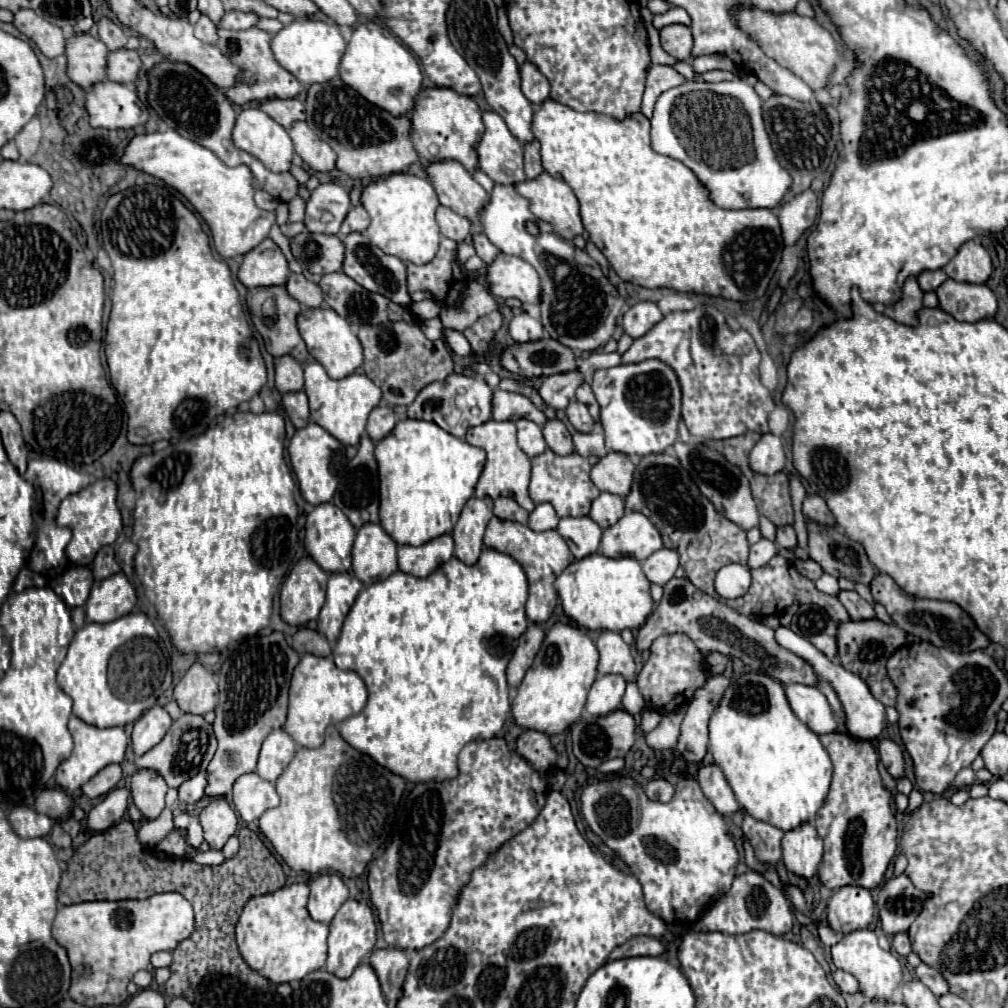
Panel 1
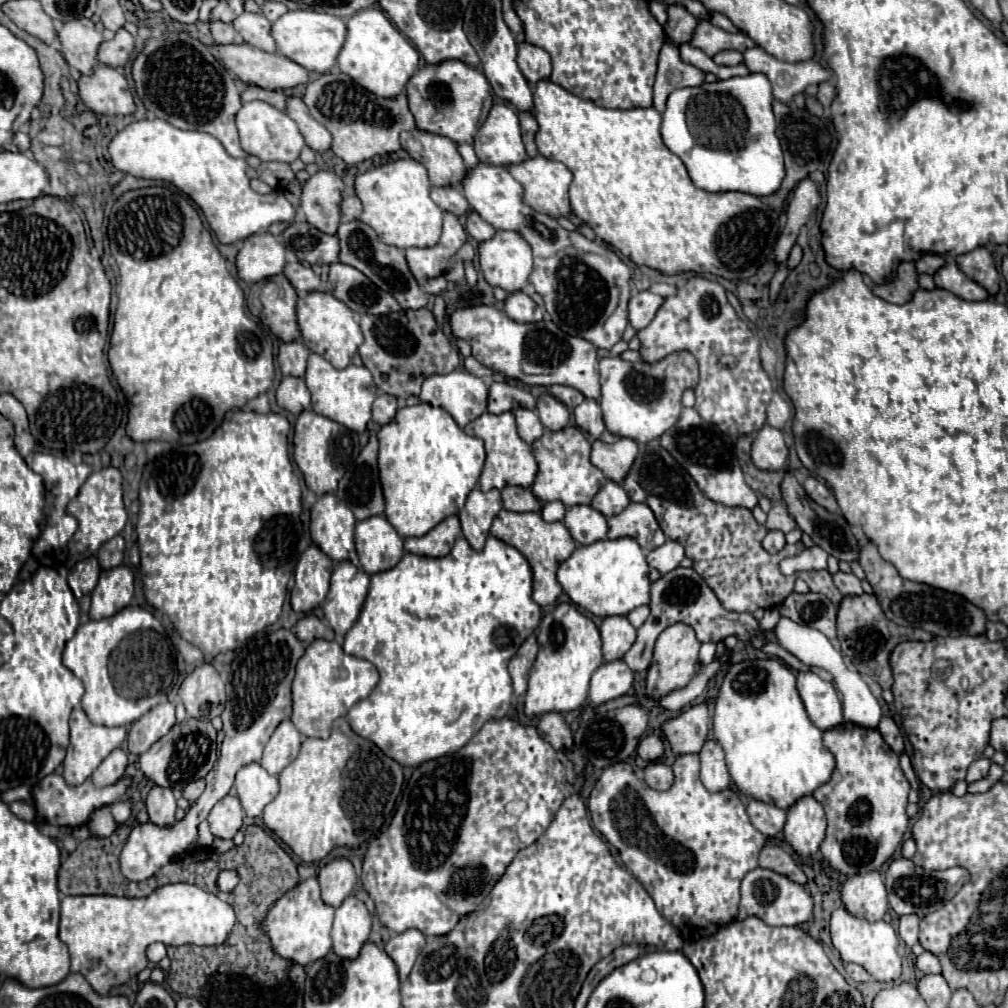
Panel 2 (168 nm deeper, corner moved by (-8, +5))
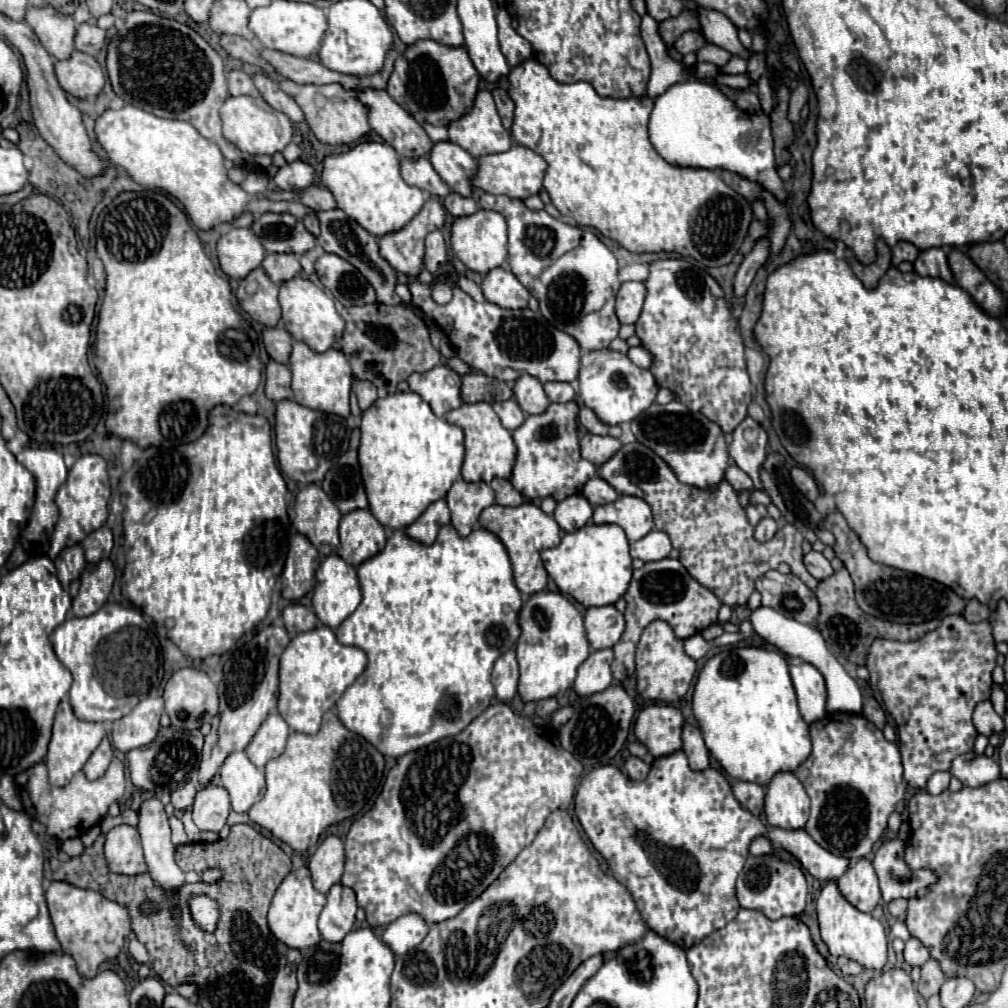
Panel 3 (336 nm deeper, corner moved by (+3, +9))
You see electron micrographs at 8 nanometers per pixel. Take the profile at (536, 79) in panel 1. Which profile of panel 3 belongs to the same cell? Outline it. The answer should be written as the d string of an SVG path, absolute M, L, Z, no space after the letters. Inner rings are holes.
M504 8L498 10L496 20L498 20L500 48L502 48L502 54L508 60L508 64L514 68L514 66L530 60L532 58L532 46L530 46L530 42L526 42L526 38L522 38L512 28L512 20L510 20L510 16L508 16L508 12Z

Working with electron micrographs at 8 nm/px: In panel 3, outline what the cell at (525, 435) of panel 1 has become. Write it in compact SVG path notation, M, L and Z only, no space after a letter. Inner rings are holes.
M506 400L506 402L496 402L494 404L494 410L498 414L498 418L502 420L504 428L508 428L510 432L514 432L518 426L522 426L522 422L526 420L524 412L520 410L518 402L514 400Z

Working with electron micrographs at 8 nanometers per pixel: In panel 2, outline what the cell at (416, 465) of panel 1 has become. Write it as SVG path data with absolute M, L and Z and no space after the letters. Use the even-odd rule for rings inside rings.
M415 404L399 408L395 418L381 426L377 440L385 516L401 538L427 534L449 514L459 514L485 462L481 438L467 436L443 408Z

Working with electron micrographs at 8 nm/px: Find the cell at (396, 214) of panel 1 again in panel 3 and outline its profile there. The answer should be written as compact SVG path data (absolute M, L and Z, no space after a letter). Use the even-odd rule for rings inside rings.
M362 142L346 154L328 156L322 170L324 186L334 194L338 208L356 220L368 234L384 236L402 230L424 206L424 192L408 186L400 174L400 158L390 144Z

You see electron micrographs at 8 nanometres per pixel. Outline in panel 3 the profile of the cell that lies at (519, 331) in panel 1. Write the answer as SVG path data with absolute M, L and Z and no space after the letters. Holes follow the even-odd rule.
M494 268L484 276L482 292L488 302L498 304L500 308L526 308L530 292L518 282L518 278L508 268Z

